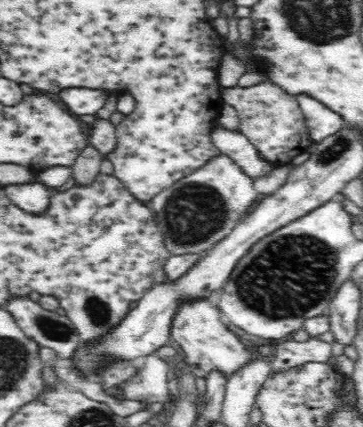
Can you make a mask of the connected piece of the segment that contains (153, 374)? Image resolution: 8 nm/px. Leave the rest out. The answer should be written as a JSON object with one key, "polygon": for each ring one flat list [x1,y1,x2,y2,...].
{"polygon":[[156,354,148,355,141,360,143,367,135,377,121,386,128,400,137,400,146,405,154,402,170,404,168,389,168,365]]}

